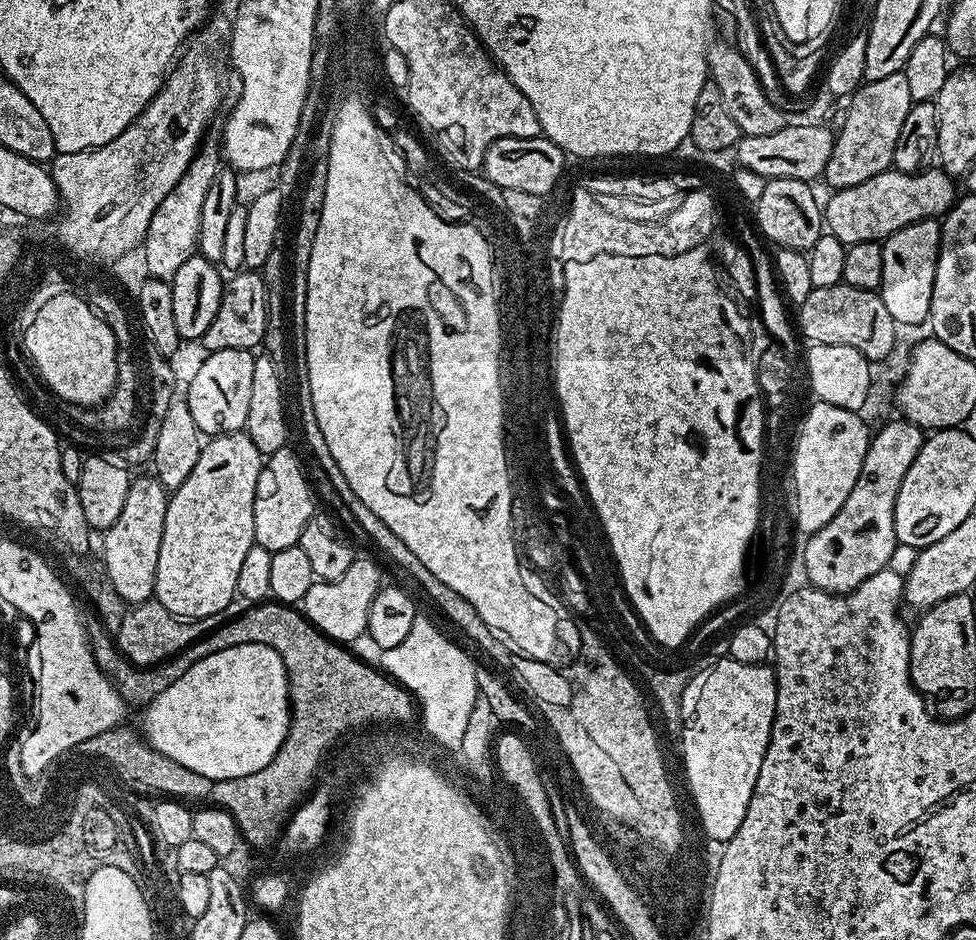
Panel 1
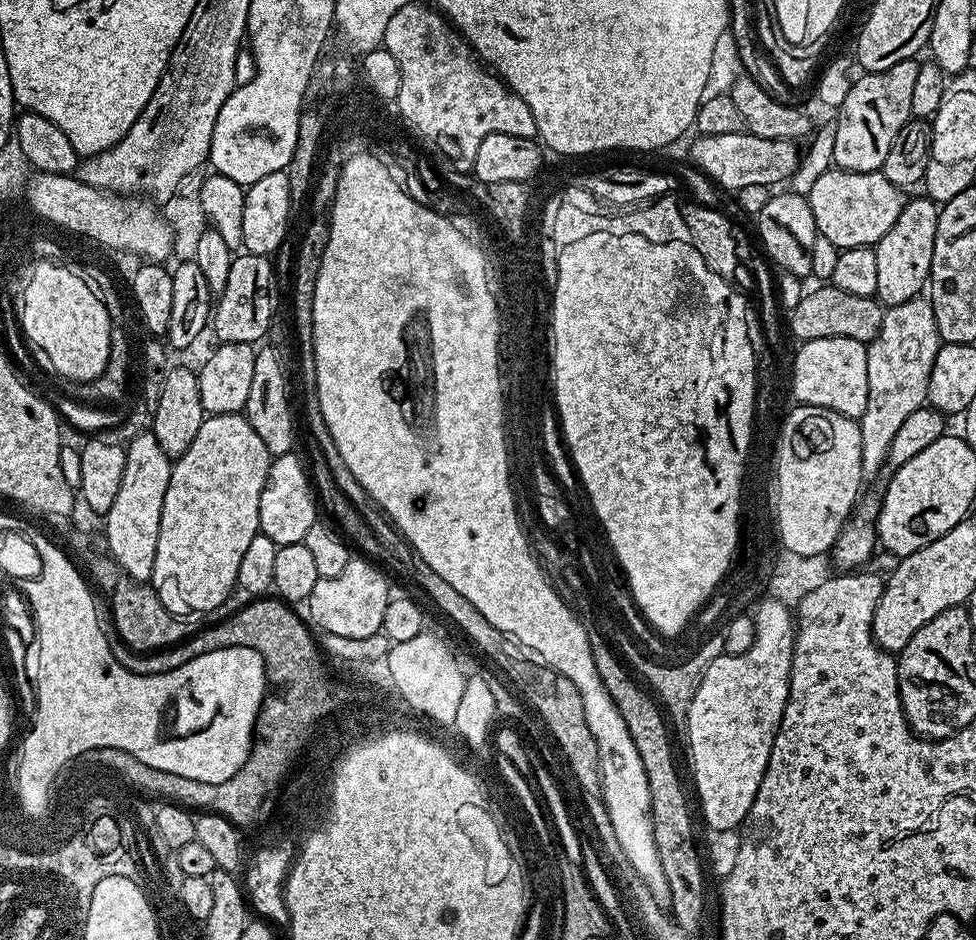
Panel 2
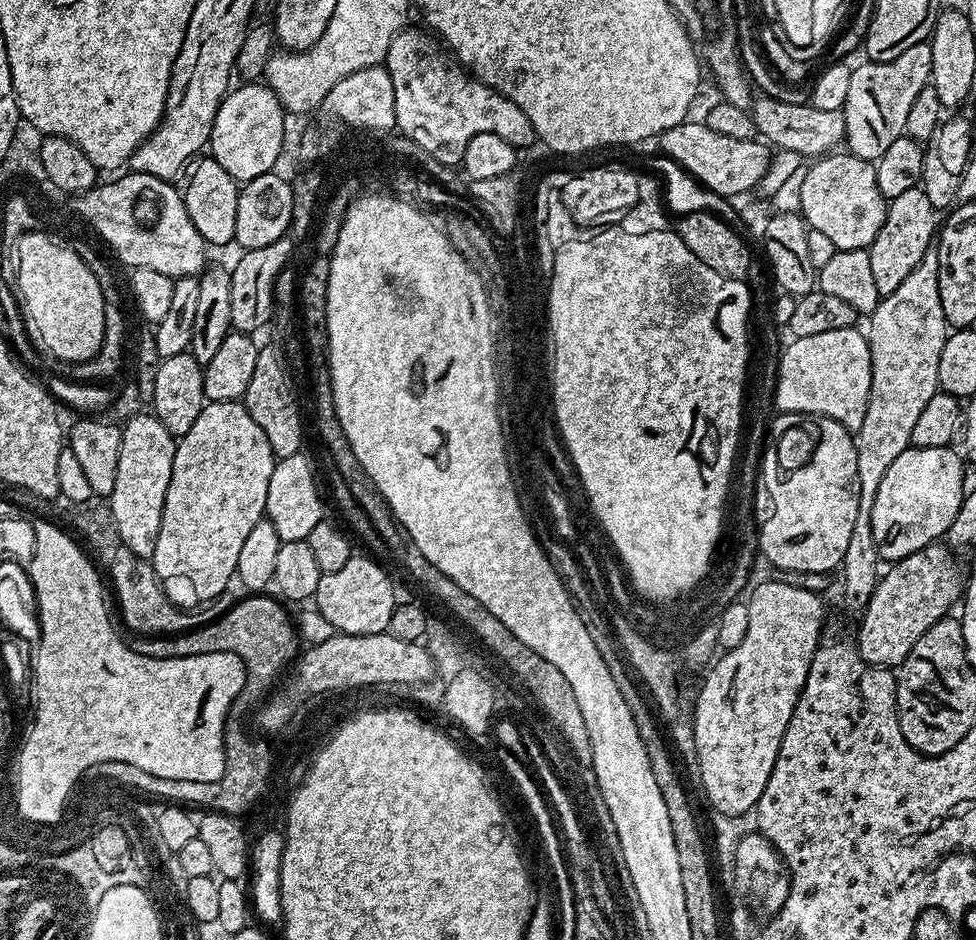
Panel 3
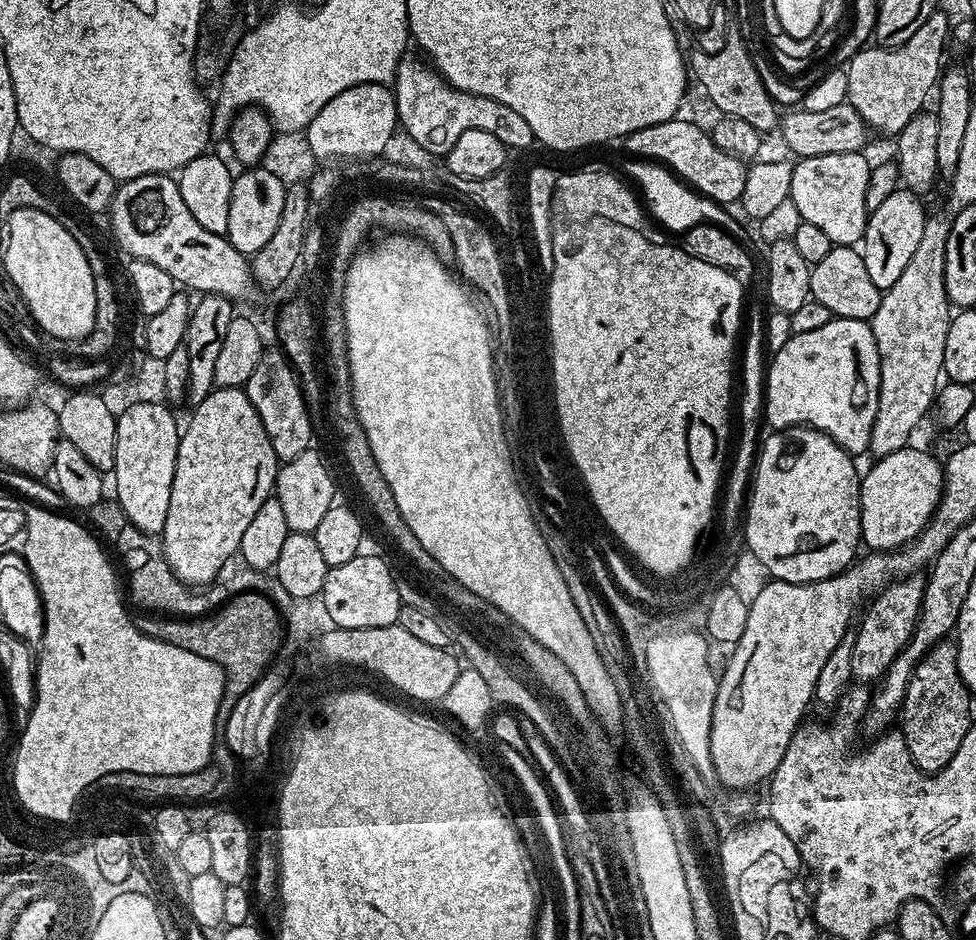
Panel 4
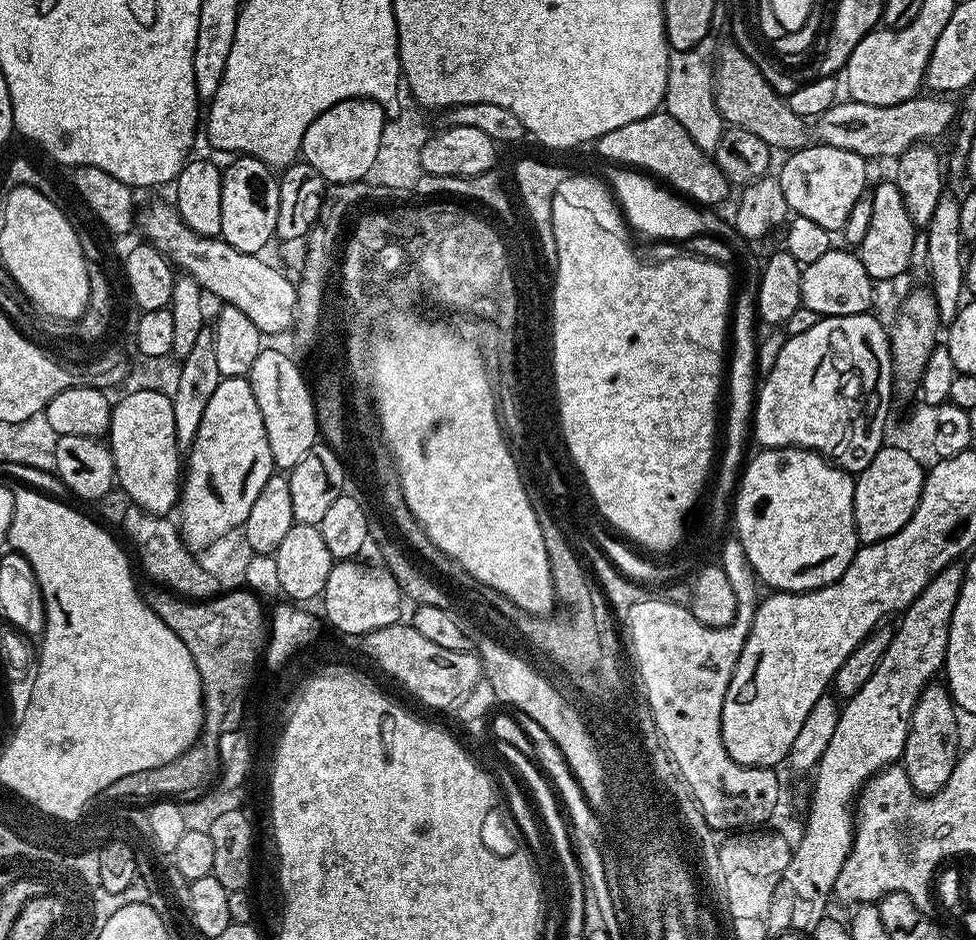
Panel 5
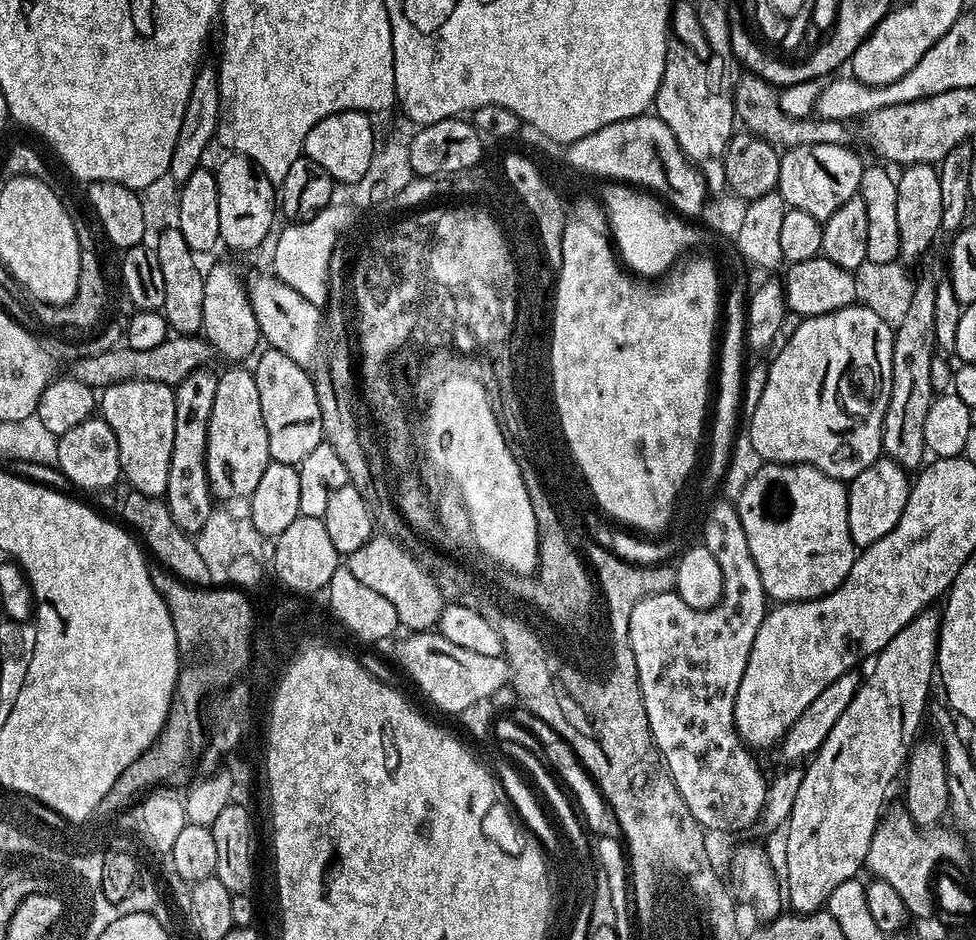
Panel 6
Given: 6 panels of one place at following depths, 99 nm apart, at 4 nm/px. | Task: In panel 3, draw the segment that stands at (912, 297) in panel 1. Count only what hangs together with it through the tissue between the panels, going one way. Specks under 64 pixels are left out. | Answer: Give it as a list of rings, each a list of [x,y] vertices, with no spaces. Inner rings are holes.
[[[917,186],[887,201],[886,218],[882,222],[882,230],[874,238],[870,254],[870,267],[874,273],[874,282],[878,286],[881,297],[894,294],[898,286],[922,262],[926,250],[933,247],[934,237],[938,232],[938,210],[926,198],[923,187]]]

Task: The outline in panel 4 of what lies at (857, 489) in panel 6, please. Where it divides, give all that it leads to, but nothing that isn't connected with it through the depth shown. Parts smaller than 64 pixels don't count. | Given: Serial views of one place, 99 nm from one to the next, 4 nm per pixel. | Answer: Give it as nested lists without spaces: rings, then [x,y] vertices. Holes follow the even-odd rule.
[[[908,447],[902,450],[894,450],[894,454],[886,454],[879,457],[875,461],[876,465],[868,473],[866,471],[863,473],[860,482],[860,539],[869,549],[891,550],[893,548],[901,548],[904,544],[911,542],[932,521],[932,515],[936,513],[936,508],[940,505],[940,495],[944,492],[944,466],[939,459],[936,461],[933,456],[931,451],[923,452],[922,450],[914,450]]]

